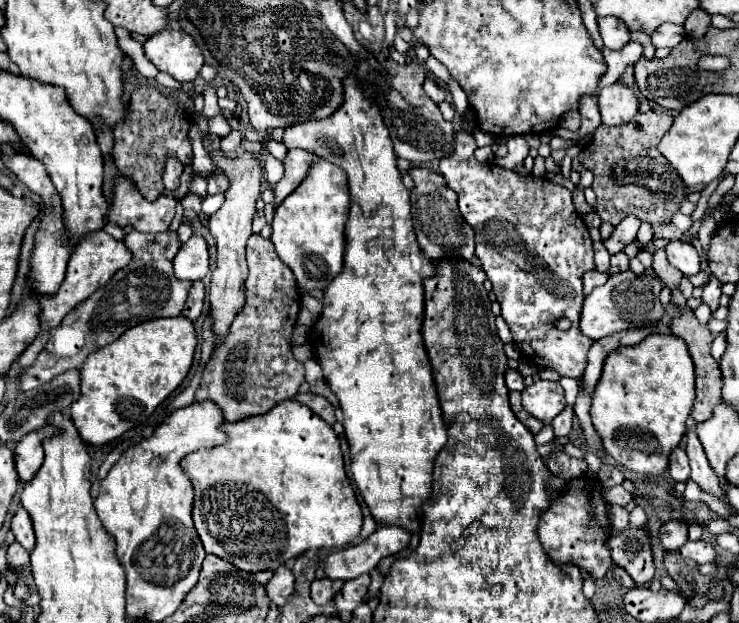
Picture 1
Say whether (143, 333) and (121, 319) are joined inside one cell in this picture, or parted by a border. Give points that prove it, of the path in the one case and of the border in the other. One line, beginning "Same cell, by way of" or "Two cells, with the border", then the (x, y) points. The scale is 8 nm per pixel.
Two cells, with the border (79, 369), (81, 369), (86, 358), (92, 352), (108, 344), (113, 344), (130, 328), (136, 327), (138, 324), (146, 322), (146, 320), (182, 315)

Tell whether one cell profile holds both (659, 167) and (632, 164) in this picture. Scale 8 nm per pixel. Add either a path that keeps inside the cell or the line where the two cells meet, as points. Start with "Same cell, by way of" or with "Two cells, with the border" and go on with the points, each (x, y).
Same cell, by way of (646, 168)

